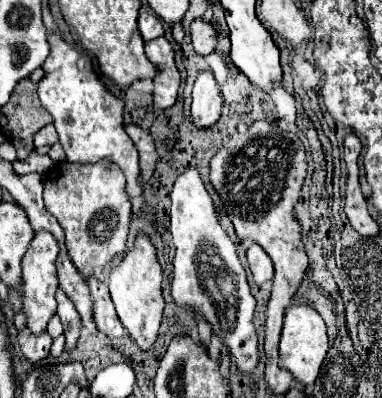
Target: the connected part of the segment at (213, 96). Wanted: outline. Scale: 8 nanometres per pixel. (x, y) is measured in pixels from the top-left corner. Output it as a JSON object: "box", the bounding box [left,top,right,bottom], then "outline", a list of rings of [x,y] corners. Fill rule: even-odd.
{"box":[192,71,222,129],"outline":[[[202,71],[192,91],[192,123],[198,129],[208,129],[220,119],[222,93],[212,73]]]}

